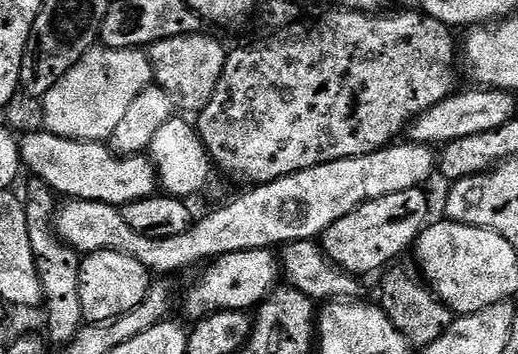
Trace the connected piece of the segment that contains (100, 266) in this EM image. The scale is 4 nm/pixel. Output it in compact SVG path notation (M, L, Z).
M115 250L88 253L81 261L79 302L83 302L85 324L108 324L109 321L135 310L147 294L151 273L138 260Z

